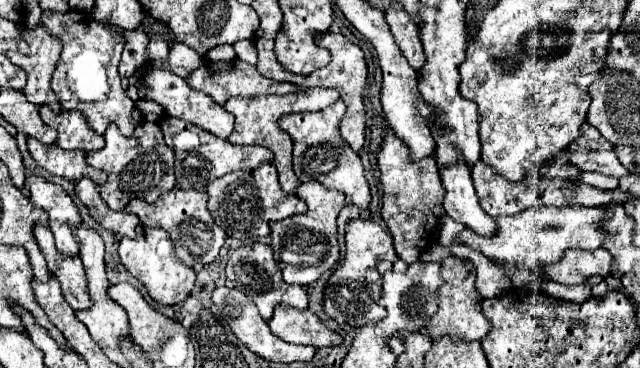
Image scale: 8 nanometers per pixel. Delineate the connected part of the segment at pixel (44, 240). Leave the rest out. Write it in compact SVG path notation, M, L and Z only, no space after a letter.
M38 224L34 228L34 236L36 236L36 242L40 244L44 258L46 258L48 270L58 278L58 282L62 286L62 294L64 294L66 302L74 310L90 308L92 298L88 296L88 288L86 288L88 280L86 280L86 274L84 274L82 260L62 256L54 246L54 236L52 236L48 226Z

